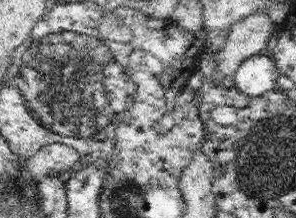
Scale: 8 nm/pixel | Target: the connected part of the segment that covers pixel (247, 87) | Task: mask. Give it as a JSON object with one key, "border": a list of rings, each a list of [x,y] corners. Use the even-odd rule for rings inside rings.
{"border":[[[257,54],[243,61],[231,78],[240,92],[249,96],[262,96],[269,90],[277,89],[279,76],[274,59]]]}

